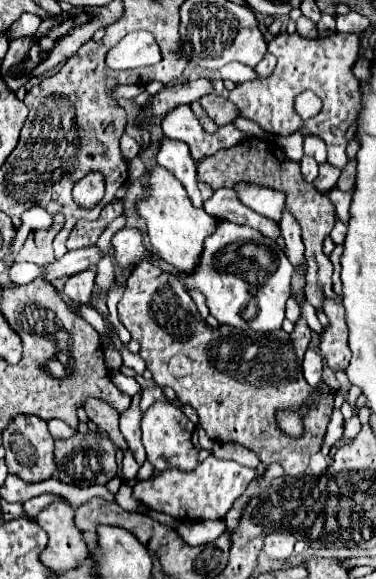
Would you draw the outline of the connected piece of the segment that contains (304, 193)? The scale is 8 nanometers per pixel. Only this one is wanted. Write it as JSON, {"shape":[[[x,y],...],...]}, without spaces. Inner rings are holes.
{"shape":[[[248,137],[236,147],[230,149],[220,149],[216,155],[204,157],[198,163],[198,181],[208,183],[214,191],[220,187],[236,187],[238,183],[248,183],[248,185],[260,185],[260,187],[270,187],[276,191],[282,191],[286,195],[286,211],[294,215],[302,229],[302,241],[306,247],[306,285],[304,285],[304,295],[306,299],[320,309],[320,301],[324,295],[336,297],[332,291],[332,263],[330,259],[322,253],[322,241],[324,237],[332,231],[336,223],[336,211],[330,201],[330,191],[318,191],[314,185],[306,183],[300,173],[300,164],[290,161],[282,147],[276,141],[264,139],[264,137]]]}

